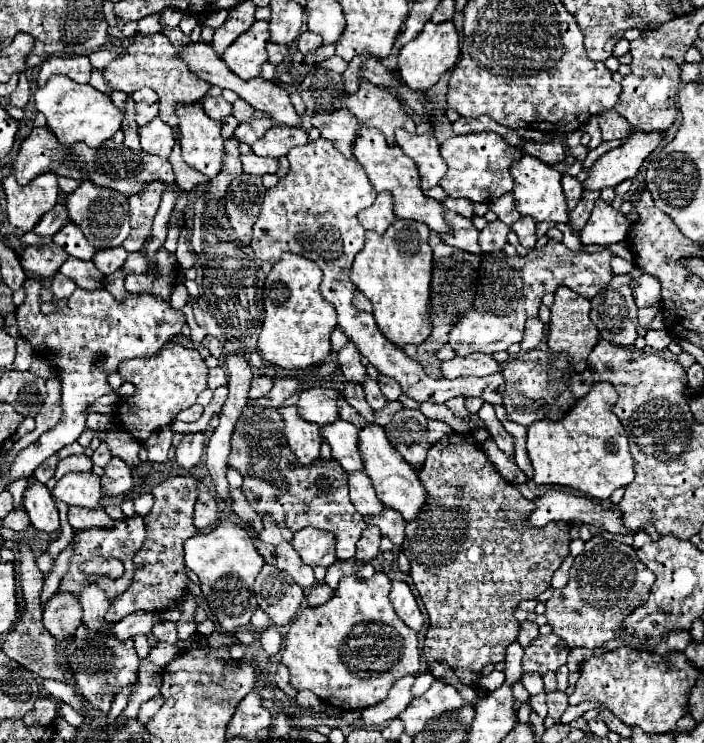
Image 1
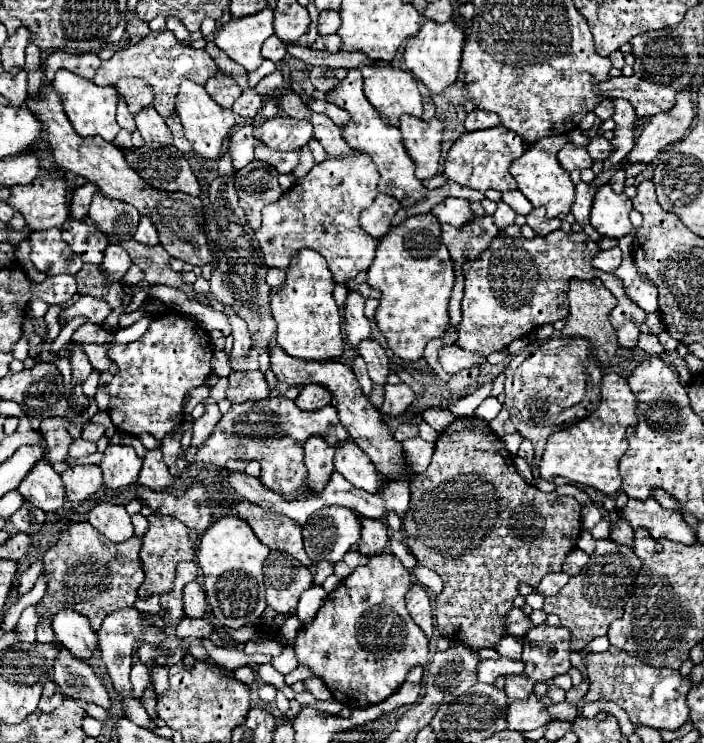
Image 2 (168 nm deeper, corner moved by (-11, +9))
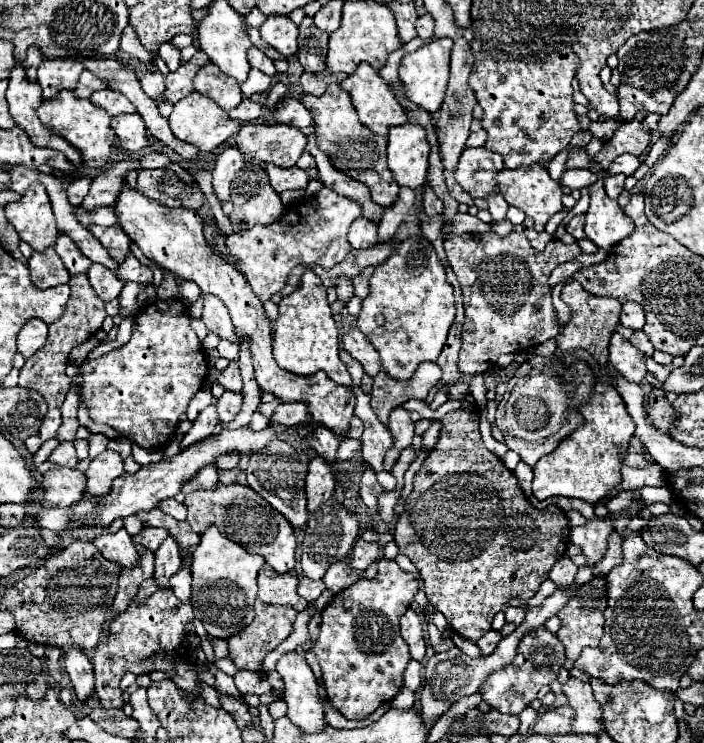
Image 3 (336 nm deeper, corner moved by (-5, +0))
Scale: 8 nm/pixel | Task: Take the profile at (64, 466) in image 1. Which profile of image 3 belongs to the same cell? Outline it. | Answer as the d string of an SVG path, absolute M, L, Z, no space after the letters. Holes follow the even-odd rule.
M62 441L48 457L50 463L54 465L64 465L64 467L76 467L78 459L76 459L76 451L74 445L70 441Z

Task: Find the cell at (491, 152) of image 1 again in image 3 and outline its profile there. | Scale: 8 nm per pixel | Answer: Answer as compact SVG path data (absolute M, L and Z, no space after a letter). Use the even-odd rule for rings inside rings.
M484 147L464 149L454 177L472 199L478 199L498 189L494 175L500 169L504 169L504 161L502 157L498 157L498 153L490 153Z

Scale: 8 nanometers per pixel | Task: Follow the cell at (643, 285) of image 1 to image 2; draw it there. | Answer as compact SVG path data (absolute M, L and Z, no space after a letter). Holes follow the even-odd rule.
M634 233L619 239L618 246L622 250L622 264L614 272L624 284L628 296L646 312L656 312L658 310L658 286L652 284L646 276L642 276L636 270L636 264L632 260L631 249L633 247Z

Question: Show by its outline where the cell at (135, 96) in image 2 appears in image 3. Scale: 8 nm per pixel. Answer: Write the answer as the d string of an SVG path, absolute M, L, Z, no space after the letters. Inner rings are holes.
M102 89L90 95L90 101L94 101L94 105L98 105L100 109L104 109L108 115L120 115L120 113L134 113L134 105L118 91L110 91L110 89Z

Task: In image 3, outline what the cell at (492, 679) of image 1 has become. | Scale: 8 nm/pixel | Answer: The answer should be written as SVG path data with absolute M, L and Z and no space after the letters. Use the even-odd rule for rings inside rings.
M544 625L536 627L518 641L516 657L510 665L506 665L508 669L504 667L502 671L490 673L488 679L480 685L478 693L482 695L482 701L486 701L492 709L498 709L500 713L518 715L528 703L536 699L540 687L550 685L558 677L558 671L564 667L564 661L564 645L558 641L556 633L550 633Z

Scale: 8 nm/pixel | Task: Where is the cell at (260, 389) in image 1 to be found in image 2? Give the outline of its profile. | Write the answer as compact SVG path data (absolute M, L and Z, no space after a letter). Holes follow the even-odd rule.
M260 370L256 372L232 372L230 386L228 386L228 400L230 402L246 402L246 400L262 400L270 398L272 390Z

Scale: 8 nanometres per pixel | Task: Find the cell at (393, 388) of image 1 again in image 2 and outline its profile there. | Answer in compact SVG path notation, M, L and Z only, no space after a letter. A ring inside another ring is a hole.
M400 382L400 384L386 384L384 390L386 390L384 404L380 408L382 414L392 414L392 416L404 414L410 408L410 404L414 402L414 392L404 382Z

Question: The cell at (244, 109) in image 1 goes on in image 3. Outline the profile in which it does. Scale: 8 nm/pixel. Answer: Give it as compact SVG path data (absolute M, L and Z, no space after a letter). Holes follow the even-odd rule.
M242 99L242 103L238 107L234 107L228 115L232 119L242 121L242 123L254 123L262 115L262 105L260 103L254 103L250 99Z

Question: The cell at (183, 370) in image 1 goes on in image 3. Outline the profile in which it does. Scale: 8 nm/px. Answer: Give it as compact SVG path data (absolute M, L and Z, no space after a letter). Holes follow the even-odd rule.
M182 299L154 301L140 309L132 325L130 341L116 351L110 351L102 357L88 359L80 365L82 371L82 403L86 405L92 421L112 425L138 443L142 449L160 449L170 439L178 427L178 417L186 413L188 401L198 389L202 389L208 365L200 347L196 333L190 327L188 307Z

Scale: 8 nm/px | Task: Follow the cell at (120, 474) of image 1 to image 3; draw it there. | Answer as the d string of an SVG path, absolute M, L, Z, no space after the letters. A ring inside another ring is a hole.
M110 449L100 453L96 459L90 461L90 467L86 469L86 495L90 497L102 497L110 491L110 485L116 477L124 473L122 457Z

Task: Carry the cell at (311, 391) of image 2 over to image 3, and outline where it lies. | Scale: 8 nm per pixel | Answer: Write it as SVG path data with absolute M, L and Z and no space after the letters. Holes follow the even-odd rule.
M280 403L274 411L274 415L270 417L270 425L294 427L306 419L308 419L306 405L302 405L302 403Z

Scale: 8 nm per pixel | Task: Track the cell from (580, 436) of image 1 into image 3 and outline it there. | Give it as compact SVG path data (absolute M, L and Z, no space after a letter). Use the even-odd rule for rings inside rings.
M596 379L594 393L590 401L580 407L580 415L584 417L582 427L578 427L570 437L566 437L554 453L542 457L538 465L534 465L534 481L532 491L536 499L548 497L576 497L590 505L598 503L610 489L618 487L622 481L622 451L630 443L634 435L634 421L626 413L626 405L618 391L604 381Z

